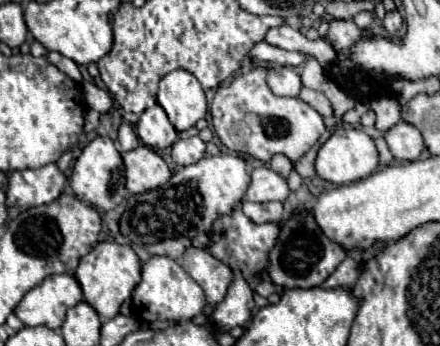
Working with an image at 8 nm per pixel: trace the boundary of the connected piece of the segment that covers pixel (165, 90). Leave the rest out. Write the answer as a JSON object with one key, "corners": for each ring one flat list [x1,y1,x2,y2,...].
{"corners":[[173,70,161,78,157,102,163,106,177,132,195,126,195,122,207,114,205,92,187,70]]}

